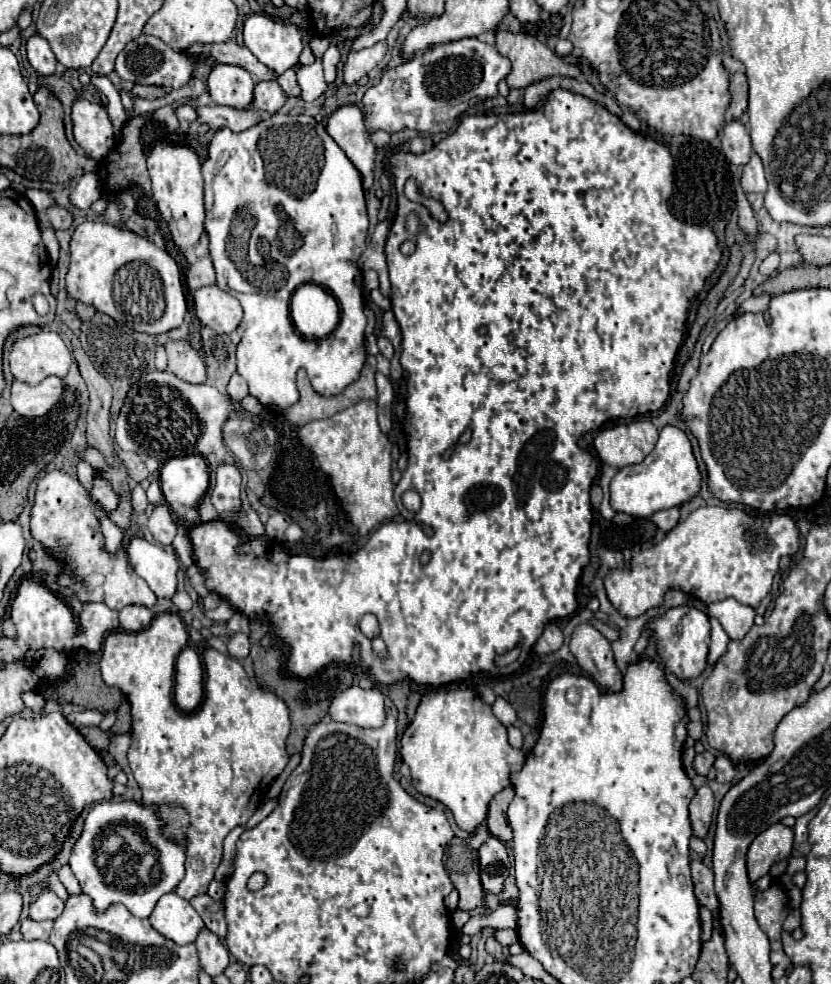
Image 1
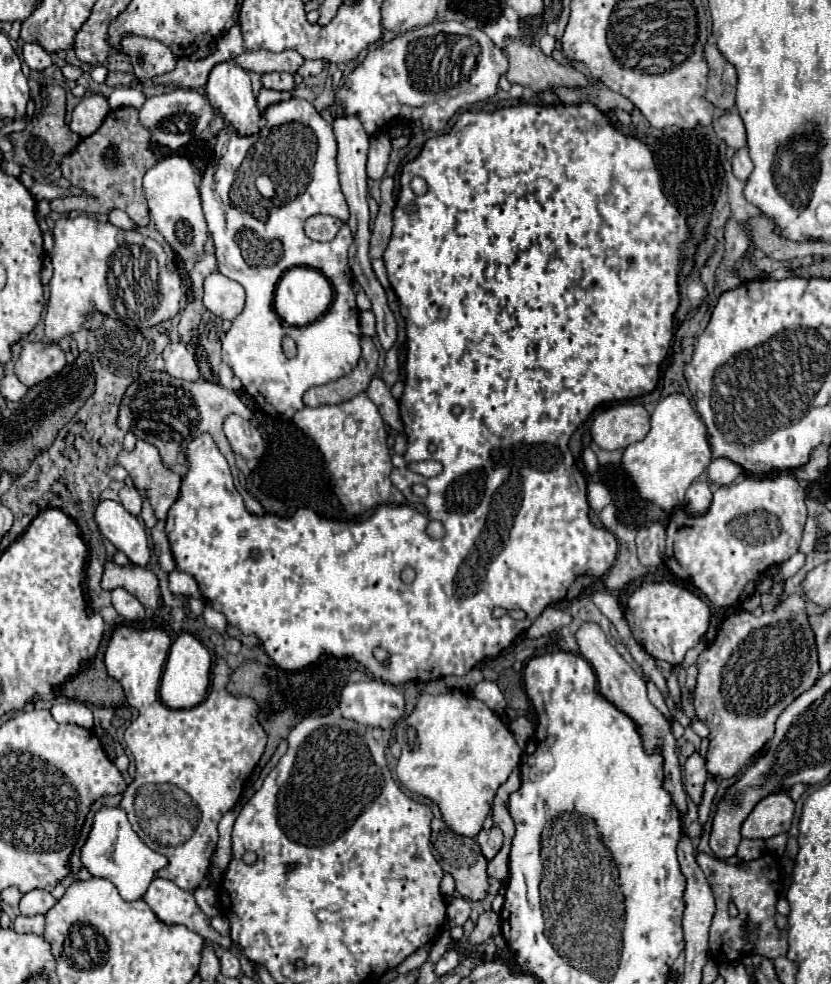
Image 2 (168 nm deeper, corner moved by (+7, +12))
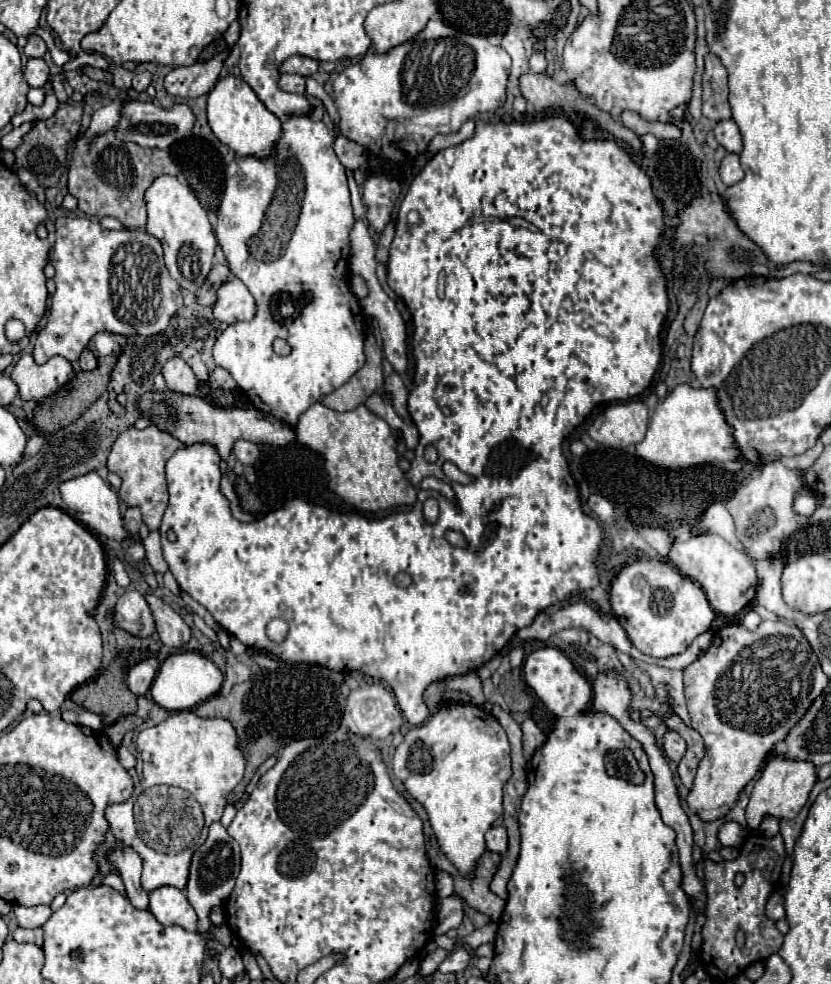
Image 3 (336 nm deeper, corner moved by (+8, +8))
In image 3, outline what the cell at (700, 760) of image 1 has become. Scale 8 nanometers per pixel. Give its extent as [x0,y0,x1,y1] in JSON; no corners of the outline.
[663,732,687,762]

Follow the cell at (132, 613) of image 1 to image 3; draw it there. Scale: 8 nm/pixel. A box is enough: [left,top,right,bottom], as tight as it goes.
[113,590,155,638]

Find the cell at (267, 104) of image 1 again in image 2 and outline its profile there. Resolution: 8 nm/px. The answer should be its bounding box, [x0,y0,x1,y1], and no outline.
[262,72,294,90]

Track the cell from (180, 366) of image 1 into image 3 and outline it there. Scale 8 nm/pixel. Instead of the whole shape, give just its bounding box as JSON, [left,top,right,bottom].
[161,356,199,394]

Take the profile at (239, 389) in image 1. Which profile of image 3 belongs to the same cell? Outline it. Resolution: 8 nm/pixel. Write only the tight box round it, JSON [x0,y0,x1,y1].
[211,368,237,390]

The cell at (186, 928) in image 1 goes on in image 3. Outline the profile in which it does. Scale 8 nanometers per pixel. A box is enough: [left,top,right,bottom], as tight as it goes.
[149,886,197,932]

